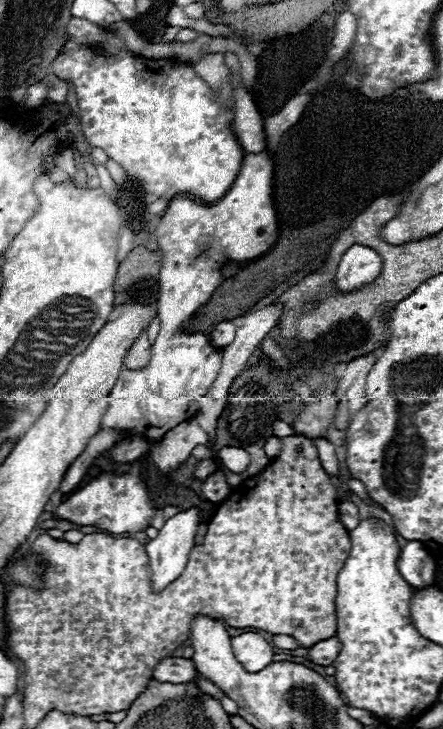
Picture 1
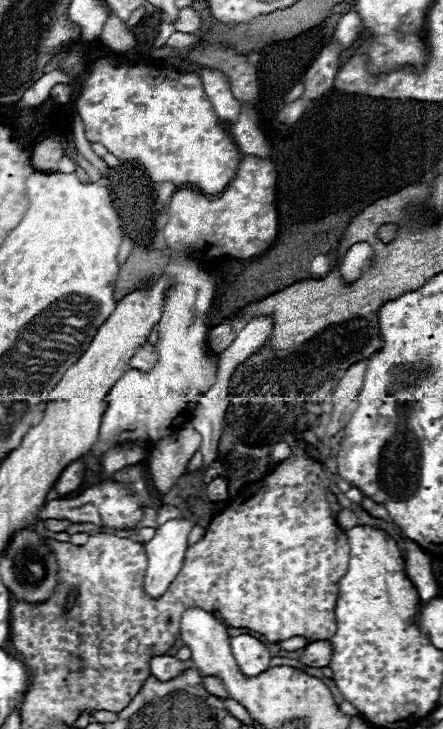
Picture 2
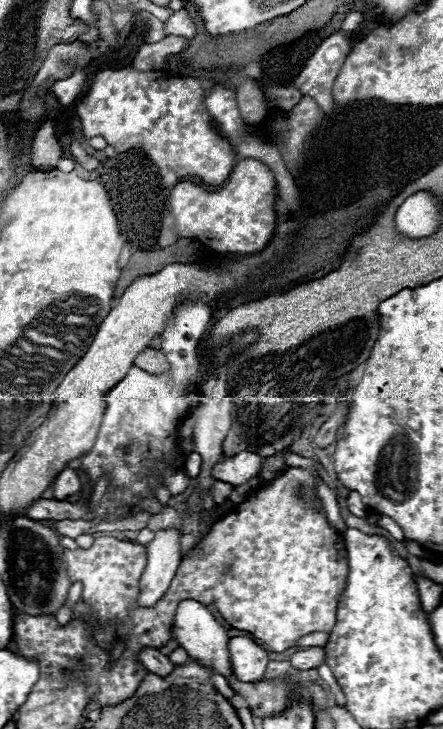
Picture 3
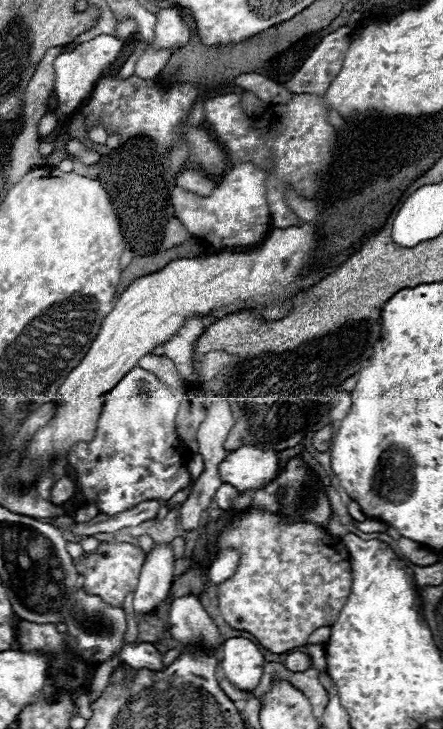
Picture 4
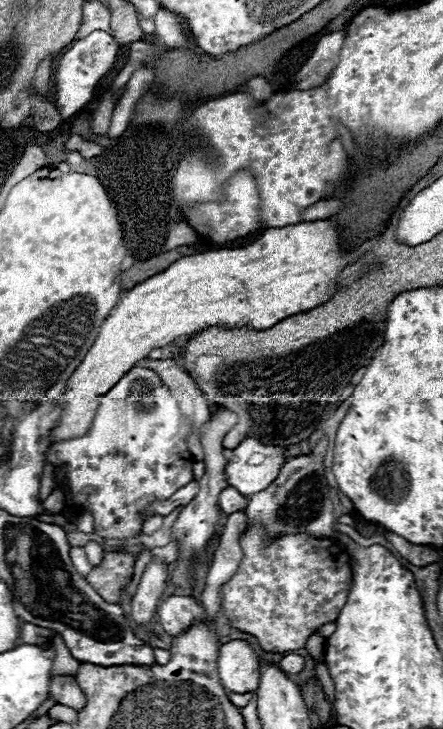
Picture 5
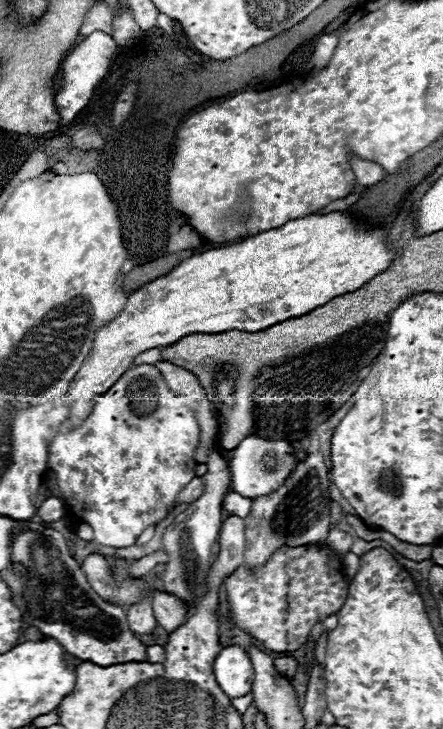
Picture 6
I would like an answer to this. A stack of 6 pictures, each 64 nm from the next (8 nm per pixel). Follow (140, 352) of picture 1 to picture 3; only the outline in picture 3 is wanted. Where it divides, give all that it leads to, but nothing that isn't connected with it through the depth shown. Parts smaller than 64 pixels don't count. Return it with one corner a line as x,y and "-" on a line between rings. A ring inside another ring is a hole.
146,348
142,354
138,354
138,358
134,360
134,366
142,368
150,374
158,374
158,362
166,362
166,356
160,350

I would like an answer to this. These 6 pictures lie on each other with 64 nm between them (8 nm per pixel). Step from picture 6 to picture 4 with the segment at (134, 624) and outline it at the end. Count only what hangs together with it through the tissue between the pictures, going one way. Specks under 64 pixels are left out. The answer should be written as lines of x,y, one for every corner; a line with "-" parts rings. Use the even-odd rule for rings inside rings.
168,544
154,546
142,566
138,586
134,590
132,608
138,616
152,612
168,596
172,572
174,572
172,548

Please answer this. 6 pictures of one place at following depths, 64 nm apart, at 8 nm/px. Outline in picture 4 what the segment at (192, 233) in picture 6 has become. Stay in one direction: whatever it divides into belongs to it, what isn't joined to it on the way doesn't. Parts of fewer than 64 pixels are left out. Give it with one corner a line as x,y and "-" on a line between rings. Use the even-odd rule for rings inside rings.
172,218
168,224
166,224
166,230
164,230
164,242
162,242
162,248
168,250
172,246
178,246
178,244
184,244
188,242
190,238
194,238
176,218

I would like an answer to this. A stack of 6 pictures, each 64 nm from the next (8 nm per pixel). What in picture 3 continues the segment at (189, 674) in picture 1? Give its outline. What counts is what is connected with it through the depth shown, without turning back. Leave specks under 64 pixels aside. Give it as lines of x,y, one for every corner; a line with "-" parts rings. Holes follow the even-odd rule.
144,648
138,654
138,662
142,662
142,666
146,666
148,672
158,674
158,676
168,676
172,672
172,668
174,668
174,664
168,660
168,656
164,656
156,648

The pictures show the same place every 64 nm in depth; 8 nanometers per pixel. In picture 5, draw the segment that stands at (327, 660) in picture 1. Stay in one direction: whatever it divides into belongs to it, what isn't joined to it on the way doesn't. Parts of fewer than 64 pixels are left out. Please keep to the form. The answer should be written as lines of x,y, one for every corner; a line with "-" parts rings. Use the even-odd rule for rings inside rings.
288,654
278,662
278,666
286,674
298,674
302,670
302,666
304,666
304,658
296,656
296,654

